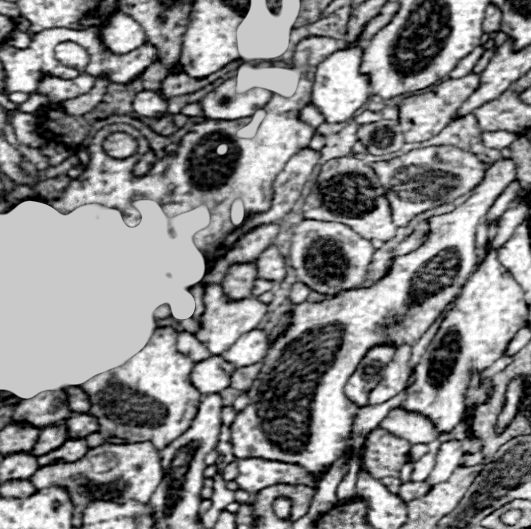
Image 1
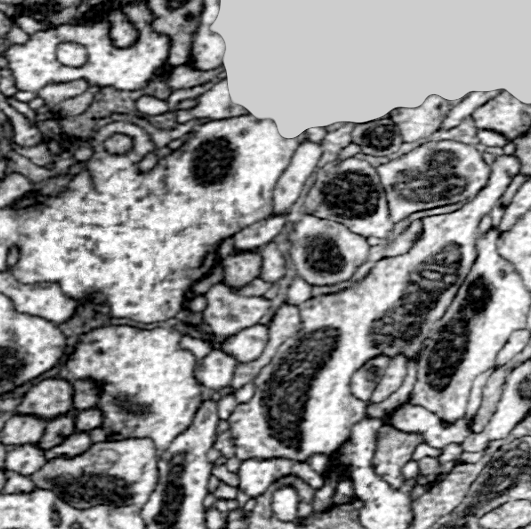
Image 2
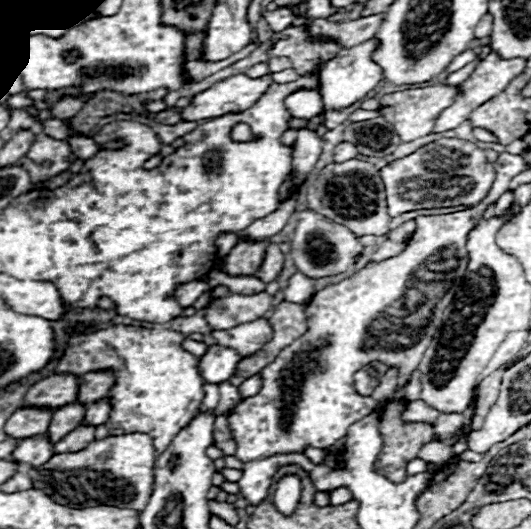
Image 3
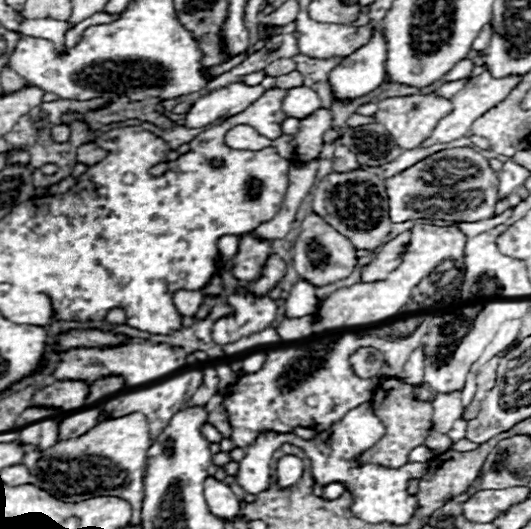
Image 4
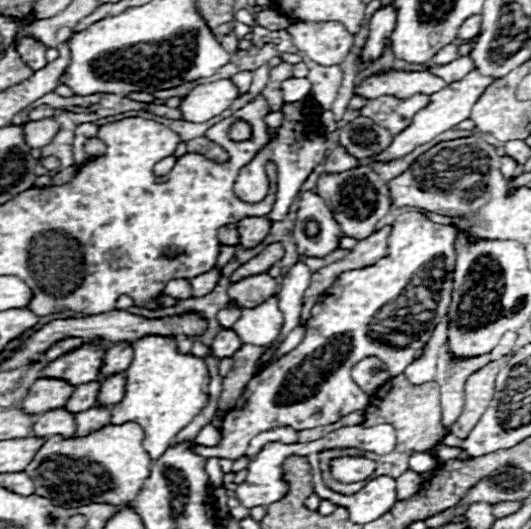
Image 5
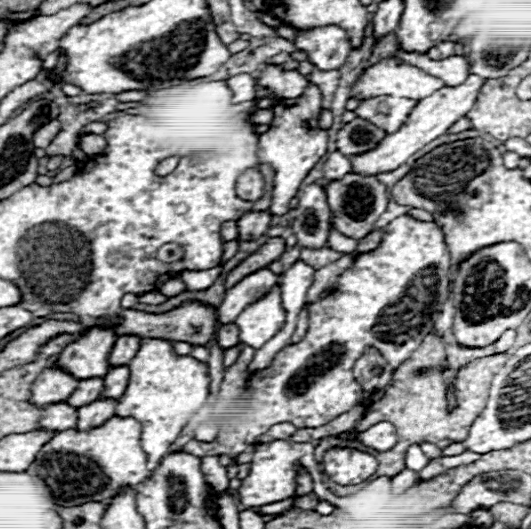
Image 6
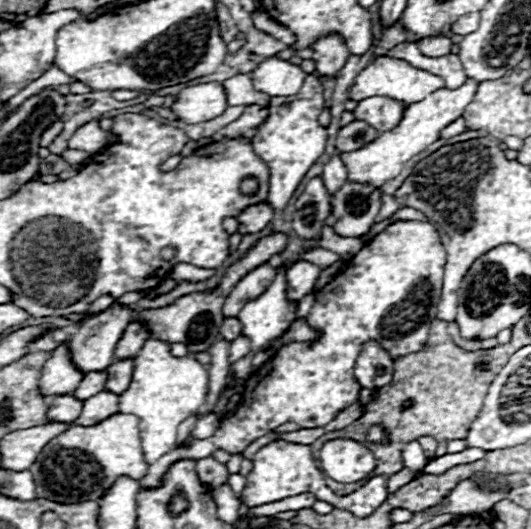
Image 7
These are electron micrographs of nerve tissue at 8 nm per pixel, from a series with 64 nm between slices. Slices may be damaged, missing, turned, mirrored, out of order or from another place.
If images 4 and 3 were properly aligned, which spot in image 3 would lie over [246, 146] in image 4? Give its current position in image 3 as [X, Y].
[245, 140]

